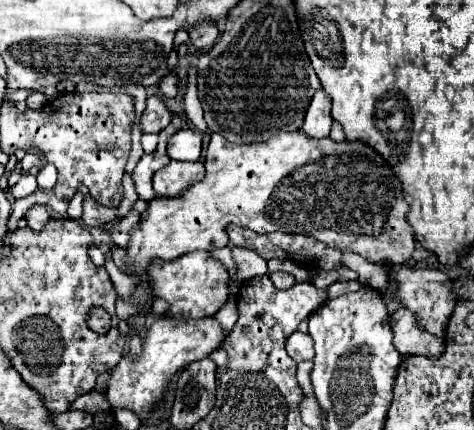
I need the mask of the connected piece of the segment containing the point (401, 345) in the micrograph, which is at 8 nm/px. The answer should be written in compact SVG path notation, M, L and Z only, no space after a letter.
M404 307L392 313L390 327L394 331L394 347L400 351L400 355L426 355L434 359L444 353L444 339L424 335L424 331L416 327L412 313L404 311Z

